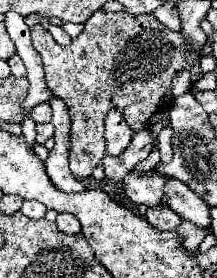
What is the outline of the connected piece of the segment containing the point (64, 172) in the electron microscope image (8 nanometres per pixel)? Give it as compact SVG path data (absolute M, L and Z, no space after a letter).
M55 96L49 100L53 108L53 118L51 124L55 126L55 148L49 152L49 158L45 162L47 174L51 176L51 182L59 186L63 192L81 192L85 190L85 184L77 180L69 166L67 166L67 154L69 154L69 114L67 108L61 100Z

